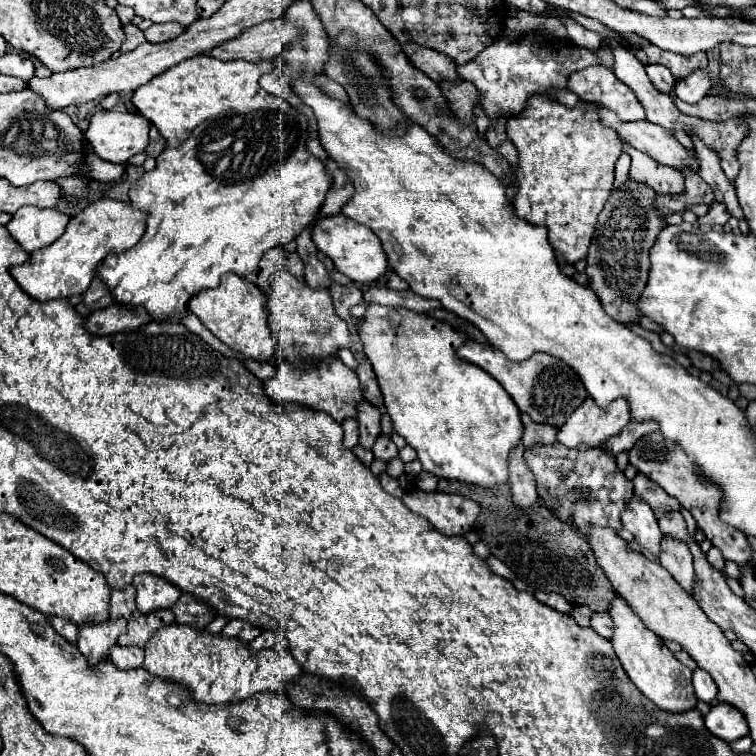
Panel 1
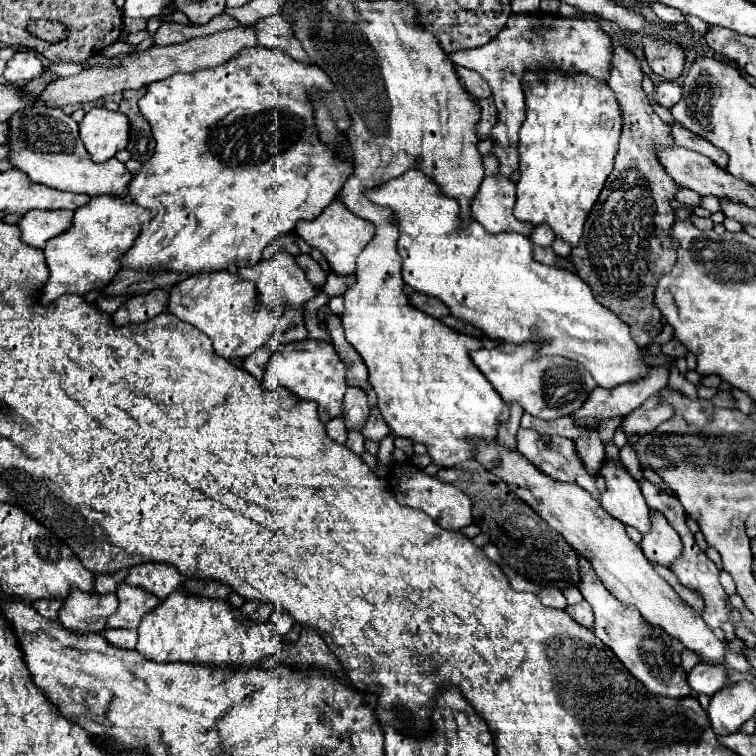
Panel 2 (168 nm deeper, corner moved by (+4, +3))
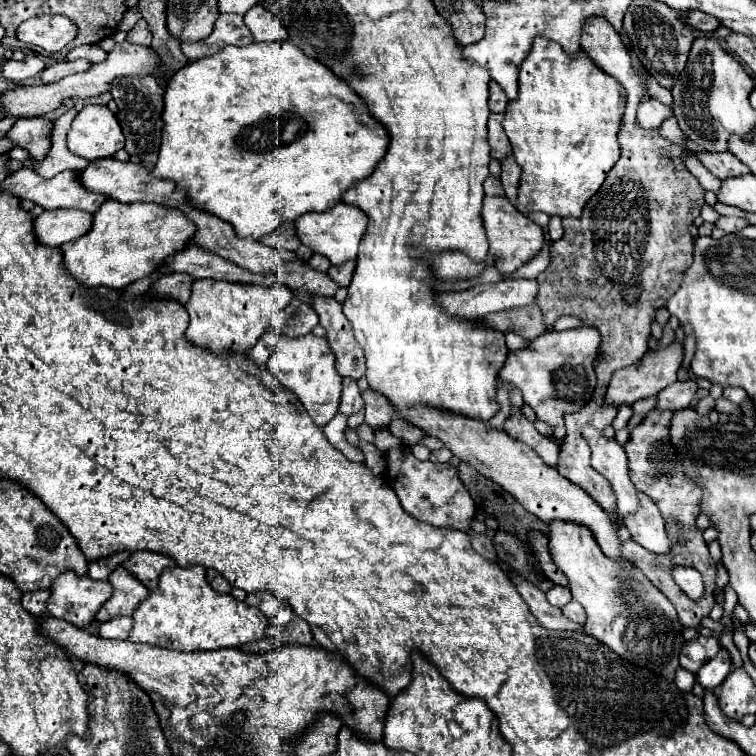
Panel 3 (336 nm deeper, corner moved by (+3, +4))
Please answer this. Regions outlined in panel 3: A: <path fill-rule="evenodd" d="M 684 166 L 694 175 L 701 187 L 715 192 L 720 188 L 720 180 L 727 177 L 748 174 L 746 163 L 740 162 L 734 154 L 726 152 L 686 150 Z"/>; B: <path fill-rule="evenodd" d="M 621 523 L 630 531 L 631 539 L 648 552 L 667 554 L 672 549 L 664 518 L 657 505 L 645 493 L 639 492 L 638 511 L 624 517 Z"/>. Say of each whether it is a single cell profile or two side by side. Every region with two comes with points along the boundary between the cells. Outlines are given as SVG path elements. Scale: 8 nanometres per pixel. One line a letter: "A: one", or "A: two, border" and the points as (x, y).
A: two, border (693, 152), (697, 160), (720, 179)
B: one

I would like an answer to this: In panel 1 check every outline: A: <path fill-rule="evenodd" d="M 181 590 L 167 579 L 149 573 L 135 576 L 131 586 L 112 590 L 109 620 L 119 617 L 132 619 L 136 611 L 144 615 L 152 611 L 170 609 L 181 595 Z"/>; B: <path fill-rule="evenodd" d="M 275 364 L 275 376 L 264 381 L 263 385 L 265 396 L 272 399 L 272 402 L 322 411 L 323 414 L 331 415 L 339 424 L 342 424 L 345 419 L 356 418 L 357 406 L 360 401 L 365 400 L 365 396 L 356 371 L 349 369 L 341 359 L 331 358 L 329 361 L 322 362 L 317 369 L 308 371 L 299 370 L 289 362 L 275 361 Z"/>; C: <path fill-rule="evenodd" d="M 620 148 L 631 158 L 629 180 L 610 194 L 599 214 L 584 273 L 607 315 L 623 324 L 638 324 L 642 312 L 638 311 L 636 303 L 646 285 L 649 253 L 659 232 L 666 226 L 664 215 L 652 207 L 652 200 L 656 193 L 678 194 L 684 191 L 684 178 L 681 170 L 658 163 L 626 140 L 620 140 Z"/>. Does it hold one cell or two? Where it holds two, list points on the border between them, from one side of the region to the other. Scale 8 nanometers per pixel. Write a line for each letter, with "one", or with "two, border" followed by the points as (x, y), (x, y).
A: two, border (132, 583), (135, 590), (137, 610)
B: one
C: two, border (629, 178), (648, 185), (656, 192)

